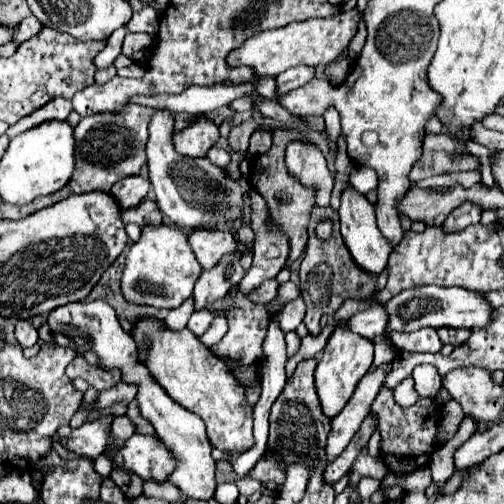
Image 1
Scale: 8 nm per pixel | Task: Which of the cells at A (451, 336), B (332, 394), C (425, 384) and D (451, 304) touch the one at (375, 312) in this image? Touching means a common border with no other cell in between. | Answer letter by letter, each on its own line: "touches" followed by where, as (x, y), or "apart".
A: apart
B: touches (357, 333)
C: apart
D: touches (387, 318)

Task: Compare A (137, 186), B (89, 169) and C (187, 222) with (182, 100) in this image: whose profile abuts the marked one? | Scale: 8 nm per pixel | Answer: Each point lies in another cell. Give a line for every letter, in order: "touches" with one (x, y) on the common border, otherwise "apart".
A: apart
B: touches (142, 105)
C: touches (166, 109)

